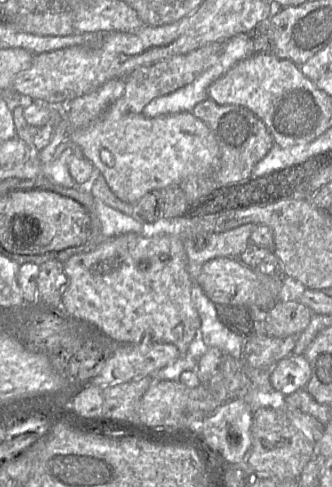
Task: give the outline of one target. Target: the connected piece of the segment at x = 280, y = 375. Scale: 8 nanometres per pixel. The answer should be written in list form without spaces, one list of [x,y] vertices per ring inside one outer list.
[[[291,354],[280,360],[270,371],[273,388],[284,396],[304,389],[311,378],[311,368],[302,355]]]

